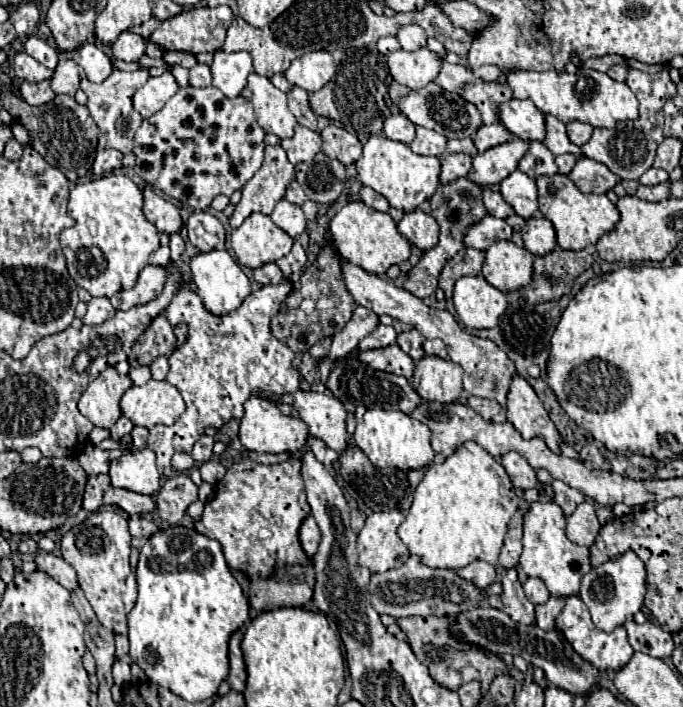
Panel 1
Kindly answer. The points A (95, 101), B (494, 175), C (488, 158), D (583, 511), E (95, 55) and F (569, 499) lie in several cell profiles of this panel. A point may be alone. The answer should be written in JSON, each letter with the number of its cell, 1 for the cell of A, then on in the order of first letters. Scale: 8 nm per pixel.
{"A":1,"B":2,"C":2,"D":3,"E":4,"F":5}

